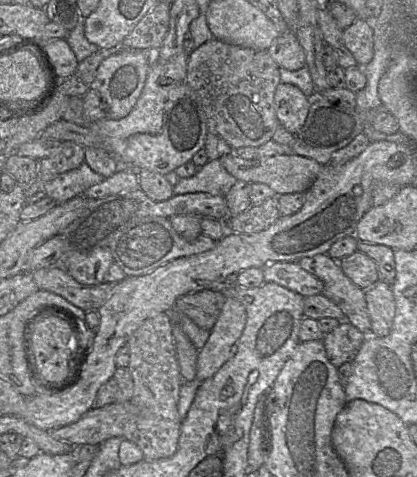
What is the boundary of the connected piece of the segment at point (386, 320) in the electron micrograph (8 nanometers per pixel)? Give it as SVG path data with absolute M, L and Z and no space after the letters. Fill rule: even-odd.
M382 280L365 290L365 299L371 321L371 335L387 336L395 317L395 298L392 287Z

